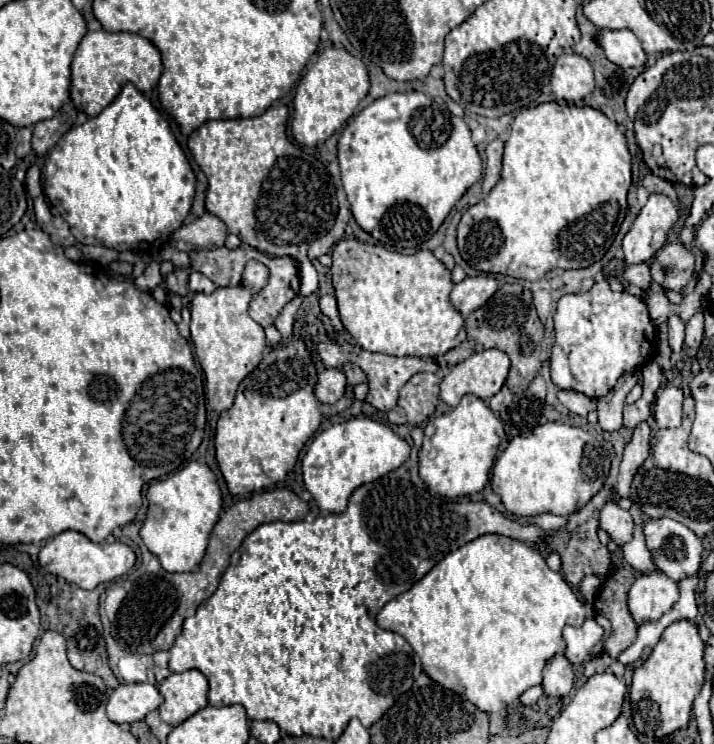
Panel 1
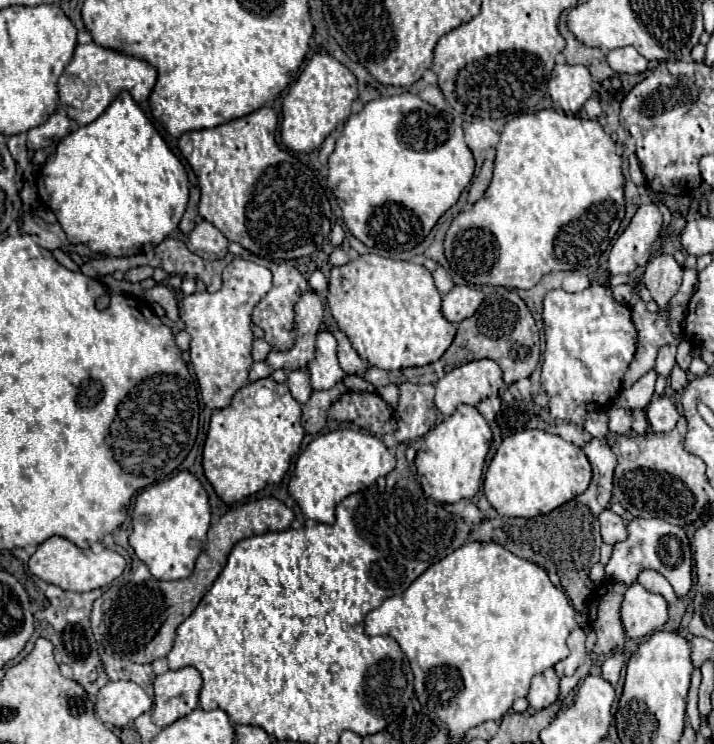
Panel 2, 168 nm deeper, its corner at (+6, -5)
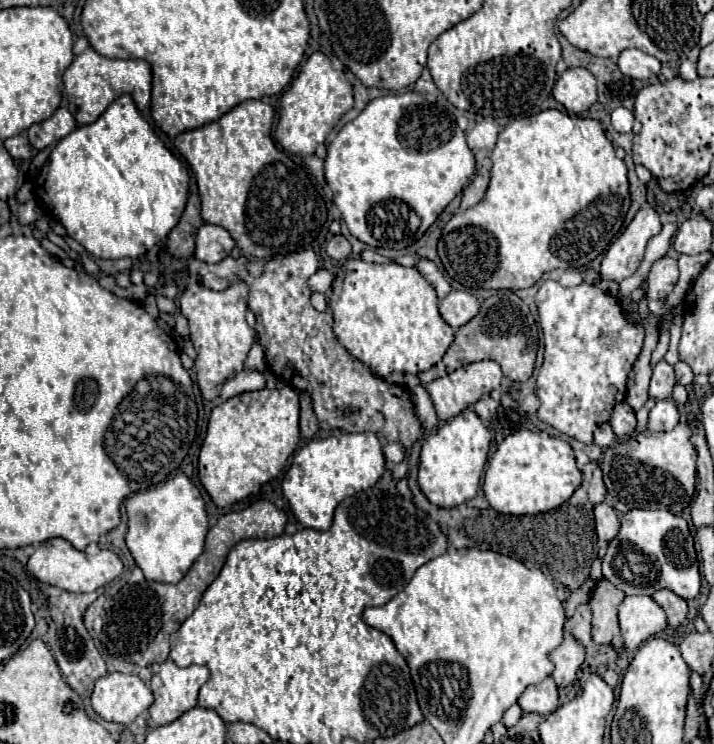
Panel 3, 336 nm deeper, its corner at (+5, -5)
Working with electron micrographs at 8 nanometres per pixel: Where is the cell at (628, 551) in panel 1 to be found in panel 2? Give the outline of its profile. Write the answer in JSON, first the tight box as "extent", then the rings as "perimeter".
{"extent":[638,570,678,604],"perimeter":[[[644,570],[644,572],[640,572],[638,582],[640,582],[648,592],[652,592],[652,594],[660,594],[668,604],[674,604],[674,602],[678,600],[678,596],[674,594],[670,582],[668,582],[662,574],[658,574],[658,572]]]}

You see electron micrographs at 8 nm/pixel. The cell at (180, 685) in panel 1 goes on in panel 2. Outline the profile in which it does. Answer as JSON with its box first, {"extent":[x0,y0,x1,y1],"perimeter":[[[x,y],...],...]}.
{"extent":[152,666,202,728],"perimeter":[[[192,666],[180,670],[168,670],[156,676],[152,722],[164,728],[196,710],[200,688],[202,688],[202,676]]]}

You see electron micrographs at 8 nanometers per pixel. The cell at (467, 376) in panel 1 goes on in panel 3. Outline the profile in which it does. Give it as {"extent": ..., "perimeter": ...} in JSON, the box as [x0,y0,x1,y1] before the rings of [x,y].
{"extent":[427,360,503,420],"perimeter":[[[483,360],[483,362],[467,364],[467,366],[451,372],[451,374],[447,374],[443,378],[433,380],[431,384],[427,384],[427,390],[431,394],[431,400],[435,404],[439,420],[449,420],[449,418],[457,416],[461,410],[465,410],[469,404],[475,404],[483,394],[489,394],[495,388],[499,388],[501,378],[503,378],[501,366],[497,362],[493,362],[493,360]]]}

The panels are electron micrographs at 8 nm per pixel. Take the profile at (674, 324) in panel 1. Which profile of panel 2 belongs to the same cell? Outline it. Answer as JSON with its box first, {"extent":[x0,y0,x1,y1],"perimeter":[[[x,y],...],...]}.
{"extent":[656,346,676,378],"perimeter":[[[664,346],[658,352],[658,358],[656,358],[656,372],[658,372],[658,376],[664,376],[664,378],[670,376],[672,366],[676,364],[674,356],[676,356],[676,346]]]}

